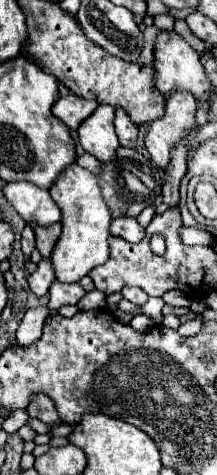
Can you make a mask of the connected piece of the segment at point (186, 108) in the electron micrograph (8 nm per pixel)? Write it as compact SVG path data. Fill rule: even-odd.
M175 92L165 106L165 116L149 126L145 136L145 148L149 150L153 162L165 170L171 162L171 150L179 144L189 128L195 128L197 102L189 92Z

